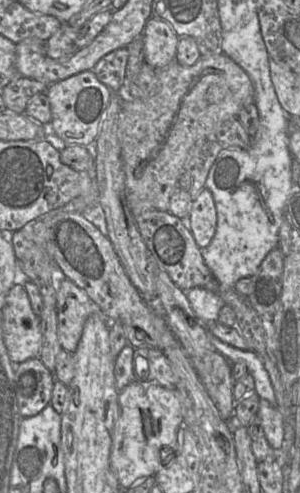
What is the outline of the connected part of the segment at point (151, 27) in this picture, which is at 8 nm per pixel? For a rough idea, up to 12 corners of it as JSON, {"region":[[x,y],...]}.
{"region":[[150,17],[143,31],[145,62],[162,68],[175,60],[179,37]]}

